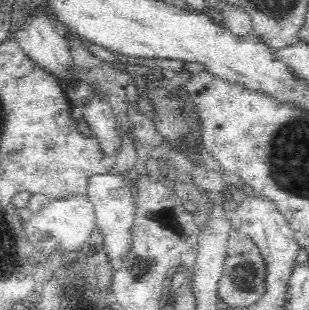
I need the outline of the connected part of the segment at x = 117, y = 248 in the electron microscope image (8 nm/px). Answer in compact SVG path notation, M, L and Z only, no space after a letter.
M90 173L85 189L85 196L92 204L96 227L100 228L103 242L109 256L117 264L119 256L128 250L130 243L129 229L134 221L134 202L130 182L122 175L109 173Z

